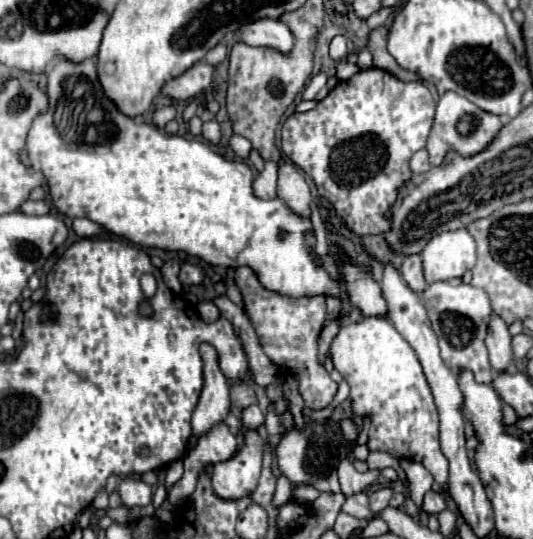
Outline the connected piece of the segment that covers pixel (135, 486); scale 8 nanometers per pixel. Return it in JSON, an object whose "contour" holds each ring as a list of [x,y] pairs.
{"contour":[[[122,480],[118,486],[118,494],[122,498],[122,502],[130,508],[134,506],[146,506],[152,500],[152,490],[148,484],[144,484],[142,480]]]}

